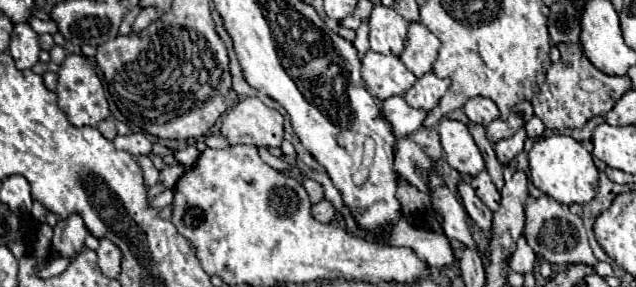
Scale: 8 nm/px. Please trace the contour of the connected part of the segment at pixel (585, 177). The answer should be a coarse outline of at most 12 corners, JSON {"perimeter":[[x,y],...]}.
{"perimeter":[[571,136],[537,140],[533,184],[561,204],[595,198],[599,170]]}

